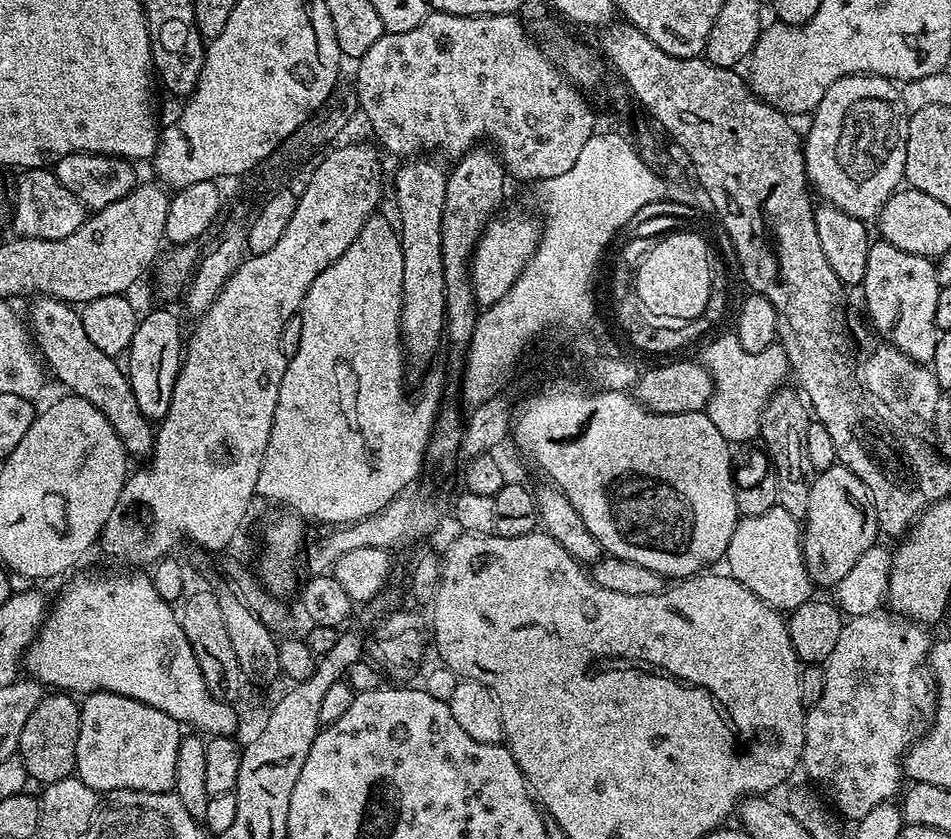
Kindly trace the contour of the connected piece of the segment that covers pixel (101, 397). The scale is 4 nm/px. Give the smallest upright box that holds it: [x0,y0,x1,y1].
[30,296,154,457]

